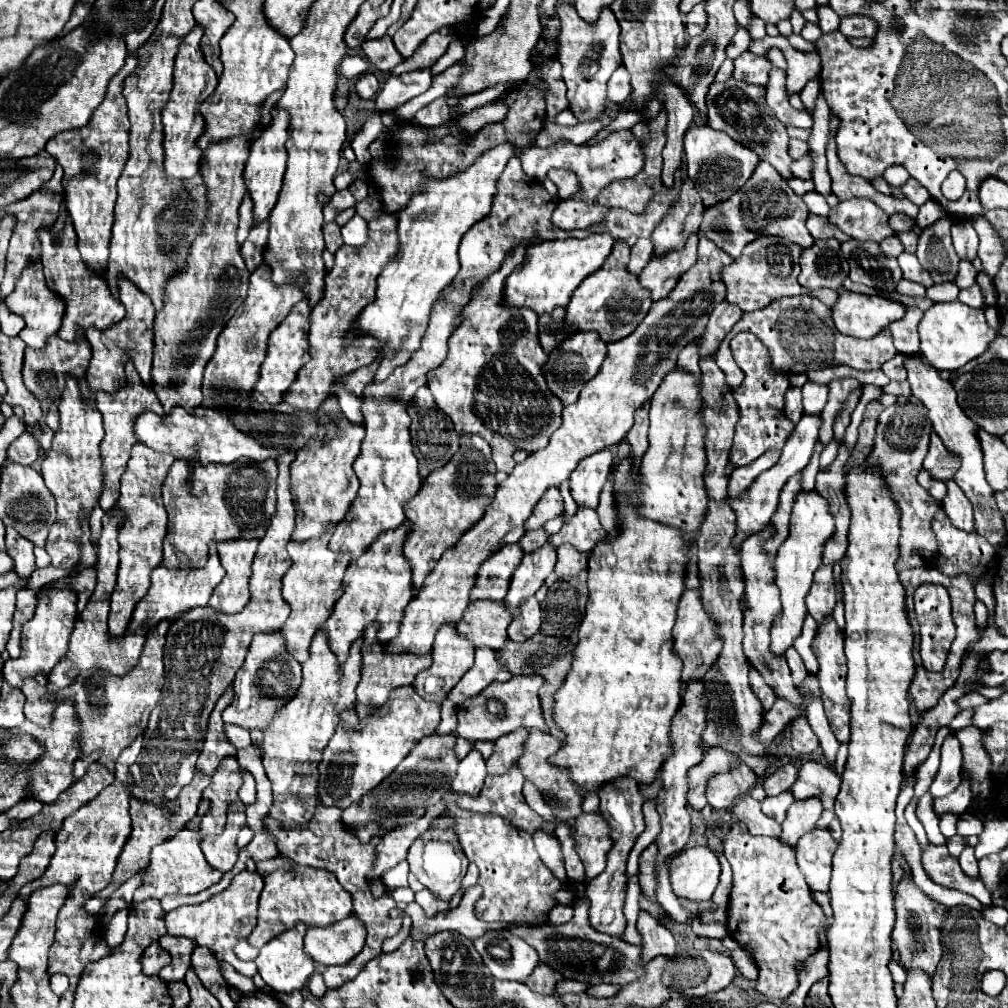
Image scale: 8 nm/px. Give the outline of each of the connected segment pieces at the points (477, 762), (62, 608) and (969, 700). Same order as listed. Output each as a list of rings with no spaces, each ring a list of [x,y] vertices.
[[[471,748],[471,752],[459,762],[457,776],[453,778],[449,790],[477,796],[481,792],[481,788],[483,788],[485,776],[487,776],[485,774],[485,760],[475,748]]]
[[[45,588],[37,594],[37,606],[33,618],[23,624],[21,628],[21,656],[17,660],[9,660],[3,666],[3,676],[5,680],[21,688],[23,678],[35,676],[39,670],[53,670],[53,666],[65,656],[67,646],[69,646],[69,634],[73,632],[75,620],[77,620],[77,594],[73,588]]]
[[[969,692],[969,694],[965,694],[965,698],[961,698],[961,702],[959,702],[959,706],[961,708],[977,708],[977,706],[981,706],[981,704],[985,704],[987,702],[987,698],[983,696],[983,694],[979,694],[979,692]]]

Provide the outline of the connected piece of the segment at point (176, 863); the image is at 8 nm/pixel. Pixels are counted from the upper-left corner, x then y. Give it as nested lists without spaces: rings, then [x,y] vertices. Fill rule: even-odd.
[[[181,830],[173,840],[159,844],[151,852],[151,864],[145,870],[143,884],[135,890],[135,902],[143,902],[147,898],[161,900],[167,894],[197,894],[221,880],[221,872],[213,870],[203,852],[201,852],[201,832]]]

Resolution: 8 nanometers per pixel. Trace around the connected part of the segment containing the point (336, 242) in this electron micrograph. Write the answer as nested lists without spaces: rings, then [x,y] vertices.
[[[329,222],[323,226],[323,234],[325,234],[325,246],[331,254],[335,254],[341,246],[343,246],[343,238],[341,238],[341,228],[335,222]]]

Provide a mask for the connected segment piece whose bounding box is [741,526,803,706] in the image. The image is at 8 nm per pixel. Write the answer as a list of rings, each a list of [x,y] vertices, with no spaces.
[[[771,526],[761,530],[759,534],[749,536],[741,548],[741,570],[743,570],[743,578],[745,578],[745,598],[749,602],[749,610],[745,612],[745,620],[743,620],[743,632],[745,632],[743,650],[745,650],[745,656],[749,658],[751,666],[765,678],[767,686],[775,692],[777,698],[783,698],[793,706],[803,706],[803,696],[799,694],[799,690],[795,688],[795,684],[791,680],[791,672],[789,672],[785,658],[773,658],[773,654],[769,654],[769,622],[773,622],[773,618],[781,610],[777,586],[773,582],[773,566],[771,566],[769,554],[761,548],[761,544],[769,540],[769,536],[773,536]]]

